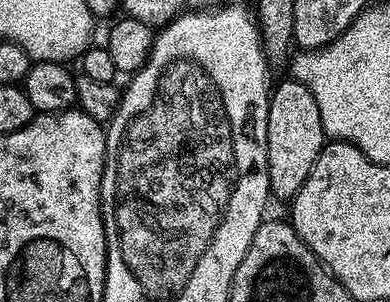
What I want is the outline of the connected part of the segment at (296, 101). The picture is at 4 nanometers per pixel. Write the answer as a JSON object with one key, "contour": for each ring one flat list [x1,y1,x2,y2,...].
{"contour":[[292,78,285,79,279,84,277,81,270,93,266,149,270,195,275,201,278,199,290,202,300,186,304,186,308,174,312,174,312,166,326,147,328,137,320,122,320,109,316,106,316,98,312,98,312,90]]}

